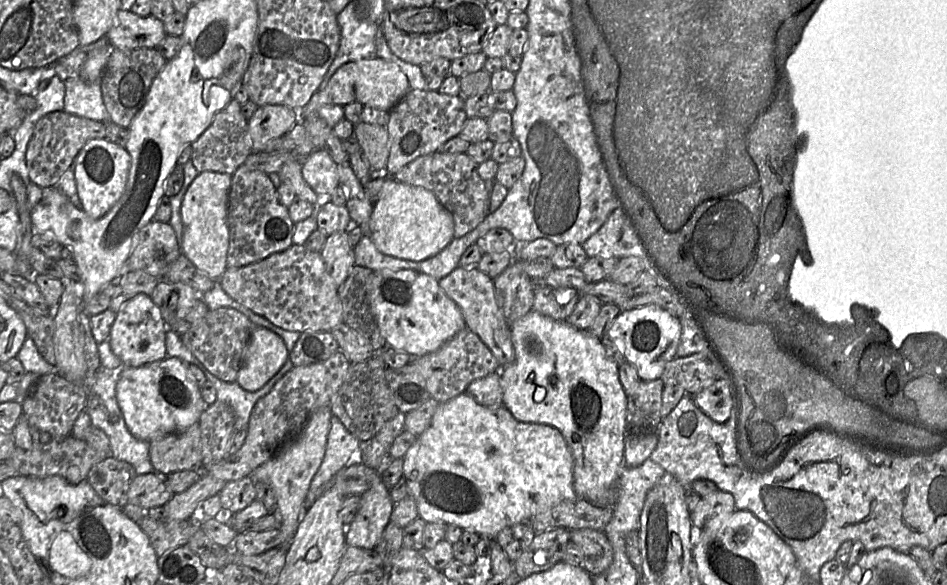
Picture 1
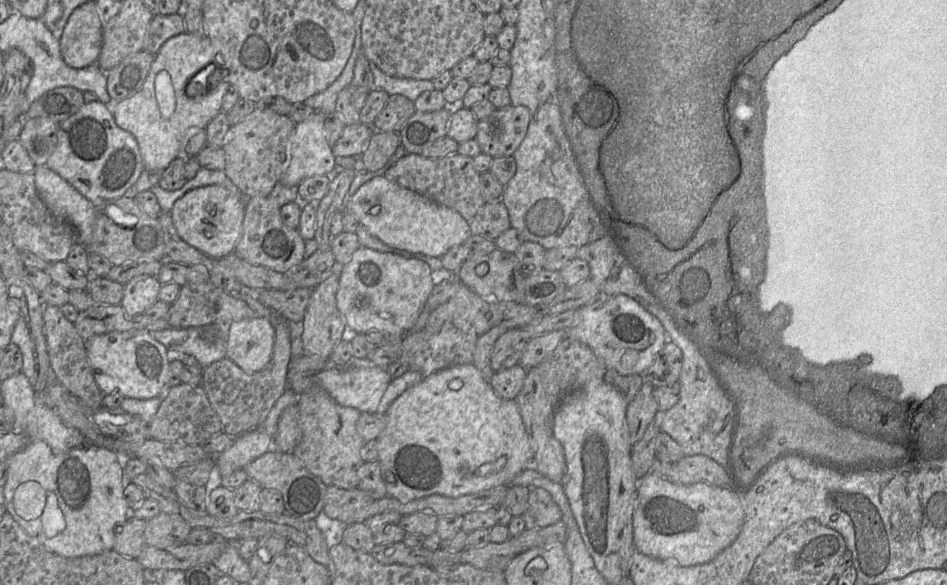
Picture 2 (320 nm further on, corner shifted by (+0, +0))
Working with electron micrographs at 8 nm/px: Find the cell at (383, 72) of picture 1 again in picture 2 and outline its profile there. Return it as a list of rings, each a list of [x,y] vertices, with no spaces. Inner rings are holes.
[[[317,113],[295,124],[287,144],[291,163],[280,179],[280,183],[299,186],[306,178],[328,175],[335,169],[335,156],[324,131],[325,114]]]

